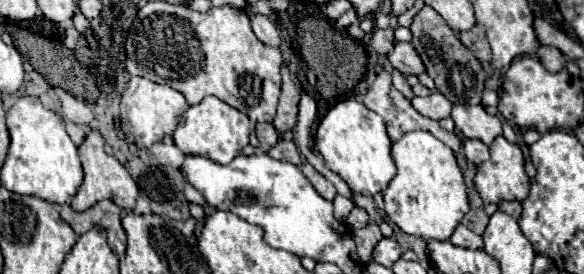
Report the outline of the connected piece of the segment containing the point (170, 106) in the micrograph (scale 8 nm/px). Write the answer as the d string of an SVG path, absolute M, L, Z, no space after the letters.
M131 78L123 96L121 96L121 118L127 122L131 134L143 144L143 146L151 146L159 140L163 140L165 136L171 136L183 116L183 112L189 108L185 96L169 86L163 84L155 84L147 78Z

